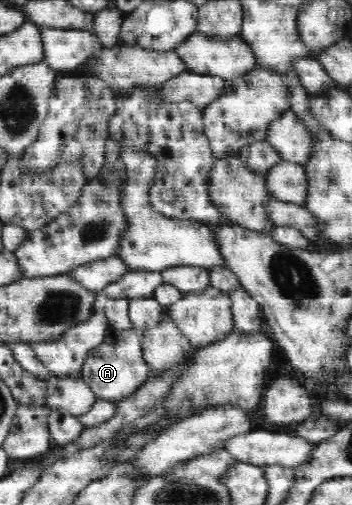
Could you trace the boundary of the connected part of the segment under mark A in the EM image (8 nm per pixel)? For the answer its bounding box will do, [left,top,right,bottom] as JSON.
[78,328,152,402]

